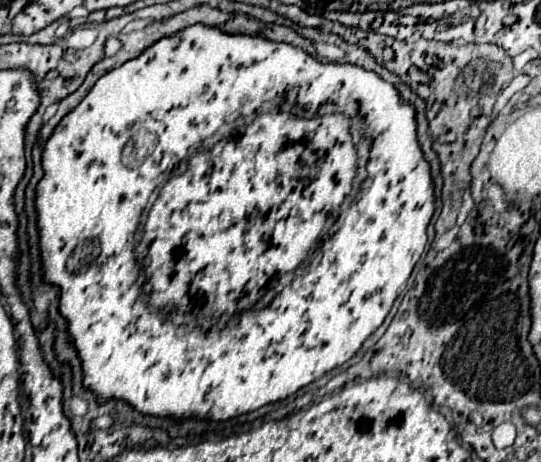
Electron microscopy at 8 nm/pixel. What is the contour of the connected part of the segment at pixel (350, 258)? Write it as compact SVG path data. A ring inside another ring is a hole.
M191 25L189 29L183 29L181 33L177 33L177 37L165 37L157 41L157 45L145 49L133 61L127 61L121 67L105 73L93 85L89 95L77 105L77 109L73 109L61 121L61 125L55 129L55 133L43 147L43 169L45 169L43 181L37 185L37 215L39 215L37 223L41 233L41 257L45 261L45 277L49 277L53 285L61 285L61 313L65 313L69 321L69 333L75 337L75 347L83 361L83 371L85 371L83 383L91 391L95 391L99 401L123 399L131 403L137 411L147 415L159 415L159 417L171 415L171 417L227 421L231 417L255 411L267 403L281 401L297 393L301 387L309 385L311 381L323 377L337 365L343 365L359 351L363 341L383 323L383 319L391 311L395 299L399 297L401 287L409 279L415 263L419 261L425 249L427 225L435 211L429 163L425 161L415 135L415 109L401 101L395 87L381 81L381 77L376 73L365 71L357 65L319 63L309 53L293 45L289 47L285 43L261 41L261 37L229 37L227 33L217 33L217 29L205 29L205 25ZM277 97L287 97L291 105L303 107L307 111L307 117L315 115L315 119L301 119L285 111L267 111L267 113L259 111L265 103L271 103ZM327 103L335 103L339 107L356 106L356 115L365 118L365 127L361 130L361 136L371 141L371 149L369 149L369 163L365 167L367 177L361 181L357 195L353 197L349 209L343 211L339 219L333 221L331 227L325 231L325 221L329 213L333 213L343 203L345 195L351 195L351 183L357 167L357 155L349 135L351 123L343 115L319 115L323 105ZM239 117L253 119L253 121L249 125L237 127L237 131L223 143L211 145L209 153L205 151L191 153L195 147L203 145L203 141L211 139L219 131L219 127L235 123ZM139 129L147 129L149 133L157 135L155 155L147 157L137 167L125 167L123 163L125 145L121 141L125 141L127 137L133 137ZM187 157L191 159L191 167L187 169L187 173L175 171L177 165ZM159 187L161 187L159 199L155 201L153 207L147 207L153 189L159 189ZM141 225L145 227L145 239L149 241L149 253L145 259L137 259L137 253L135 253L137 249L135 235L141 231ZM283 273L293 273L293 277L307 277L307 279L291 279L277 295L269 299L271 295L269 283L273 281L273 277L279 277ZM191 291L205 291L203 307L201 311L197 311L199 317L205 319L209 315L231 315L227 317L223 327L219 327L218 322L212 323L211 327L197 323L167 324L162 322L162 316L157 311L153 311L153 307L163 309L163 313L171 313L171 311L179 313L187 309L187 305L191 303Z

